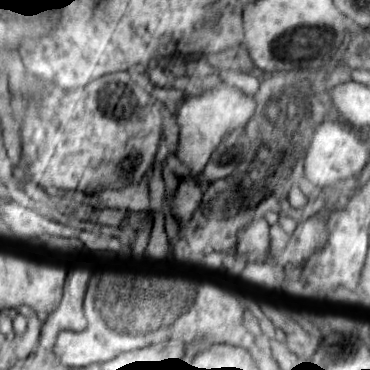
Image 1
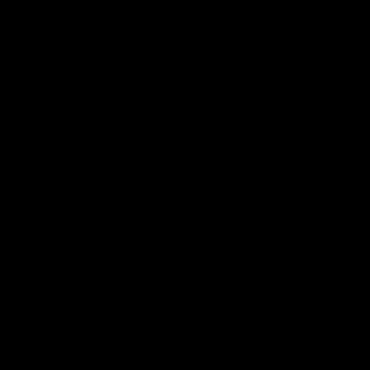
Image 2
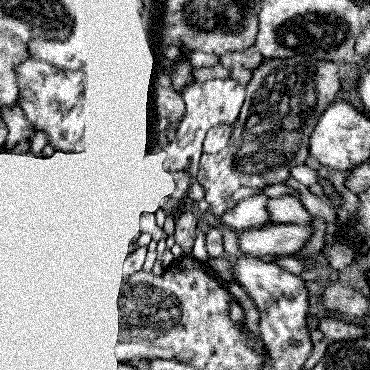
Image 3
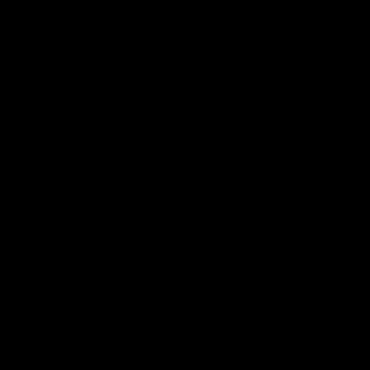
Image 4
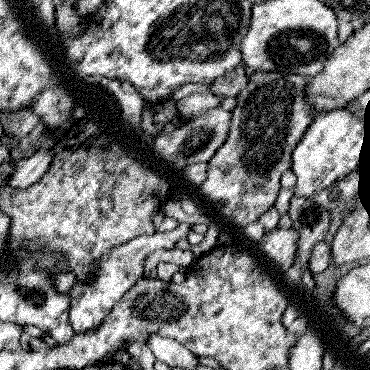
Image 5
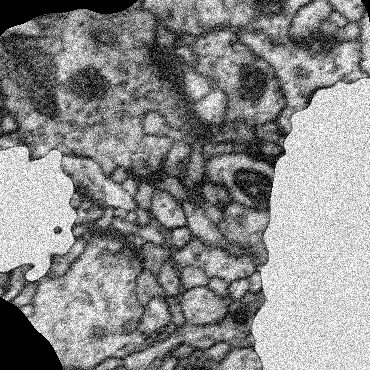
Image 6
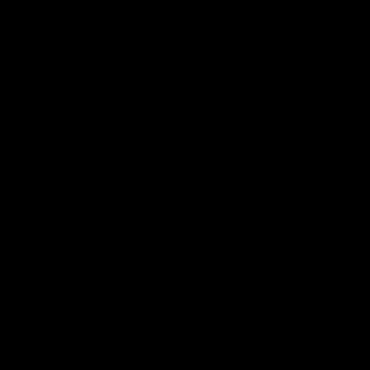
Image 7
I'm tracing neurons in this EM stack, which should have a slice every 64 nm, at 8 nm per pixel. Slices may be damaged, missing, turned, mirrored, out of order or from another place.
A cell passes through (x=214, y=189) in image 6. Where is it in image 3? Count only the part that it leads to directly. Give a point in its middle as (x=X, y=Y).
(x=216, y=140)

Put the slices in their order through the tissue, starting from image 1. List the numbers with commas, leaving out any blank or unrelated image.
1, 3, 5, 6

